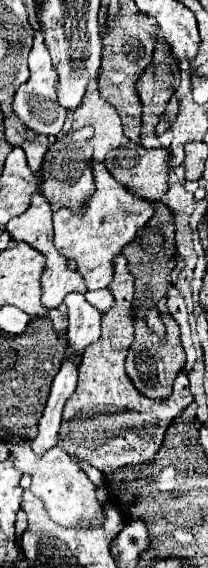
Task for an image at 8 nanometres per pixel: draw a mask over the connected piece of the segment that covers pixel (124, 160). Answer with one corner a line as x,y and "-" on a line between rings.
128,143
124,147
112,149
106,155
106,159
104,159
104,167
132,195
142,197
146,201
160,201
162,195
168,189
168,167
170,167
170,159
172,157
170,157
168,149
144,149
138,143

